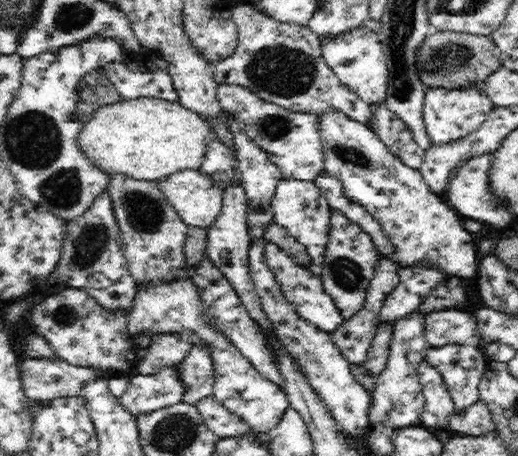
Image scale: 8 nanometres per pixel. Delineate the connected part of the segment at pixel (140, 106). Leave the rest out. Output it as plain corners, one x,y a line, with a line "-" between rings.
142,97
104,105
84,119
84,125
76,134
76,145
83,155
110,176
133,177
137,181
153,181
167,178
185,169
199,170
207,143
211,138
211,127
207,119
185,108
179,101
171,102
158,97

